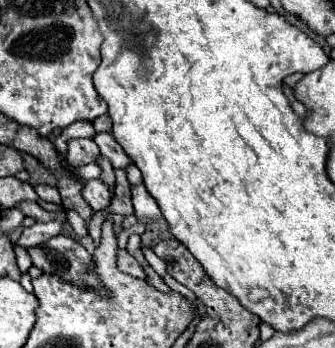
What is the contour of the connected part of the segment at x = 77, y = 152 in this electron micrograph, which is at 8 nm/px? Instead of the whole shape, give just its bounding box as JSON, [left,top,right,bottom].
[68,139,100,167]

